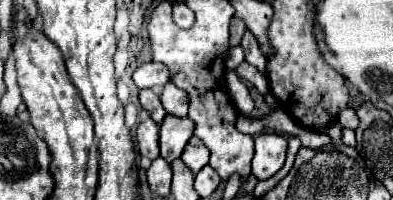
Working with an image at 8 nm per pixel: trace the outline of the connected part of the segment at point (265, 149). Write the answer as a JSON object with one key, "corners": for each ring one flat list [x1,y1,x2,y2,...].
{"corners":[[262,132,256,136,256,154,252,160,252,174,258,176,258,180,266,180,274,176,286,158,286,146,288,140,280,132]]}

